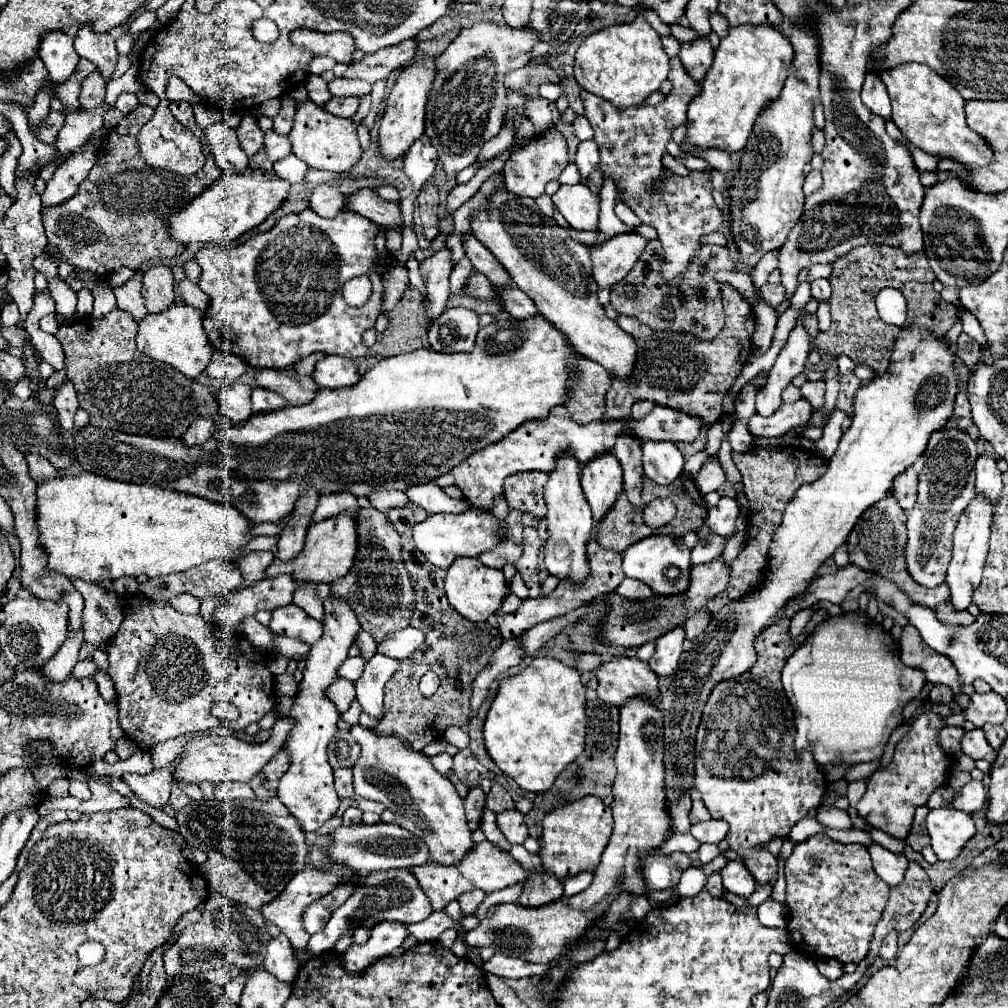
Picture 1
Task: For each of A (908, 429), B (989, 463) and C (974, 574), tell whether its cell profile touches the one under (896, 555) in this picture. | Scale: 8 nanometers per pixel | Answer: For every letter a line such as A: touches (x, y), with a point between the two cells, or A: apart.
A: touches (862, 513)
B: apart
C: touches (949, 591)

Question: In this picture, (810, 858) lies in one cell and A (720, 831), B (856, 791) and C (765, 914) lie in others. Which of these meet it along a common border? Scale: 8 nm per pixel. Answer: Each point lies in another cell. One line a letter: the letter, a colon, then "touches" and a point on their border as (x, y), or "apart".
A: apart
B: apart
C: touches (788, 915)

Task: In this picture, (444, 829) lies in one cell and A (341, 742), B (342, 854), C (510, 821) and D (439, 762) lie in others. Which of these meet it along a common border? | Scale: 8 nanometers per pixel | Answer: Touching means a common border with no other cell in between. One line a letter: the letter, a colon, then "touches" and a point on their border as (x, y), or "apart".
A: touches (358, 747)
B: touches (416, 836)
C: apart
D: touches (436, 769)

